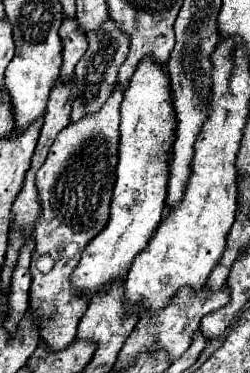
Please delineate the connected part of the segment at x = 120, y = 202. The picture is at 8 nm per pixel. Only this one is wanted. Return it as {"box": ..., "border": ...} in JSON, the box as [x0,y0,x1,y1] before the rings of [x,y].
{"box":[72,58,176,296],"border":[[[146,58],[138,64],[124,92],[120,114],[120,158],[110,222],[86,246],[80,264],[72,274],[74,288],[88,292],[88,296],[102,290],[112,280],[126,278],[130,262],[146,248],[166,208],[164,200],[168,190],[172,148],[176,140],[176,110],[172,104],[170,76],[162,64],[154,62],[152,58]]]}

